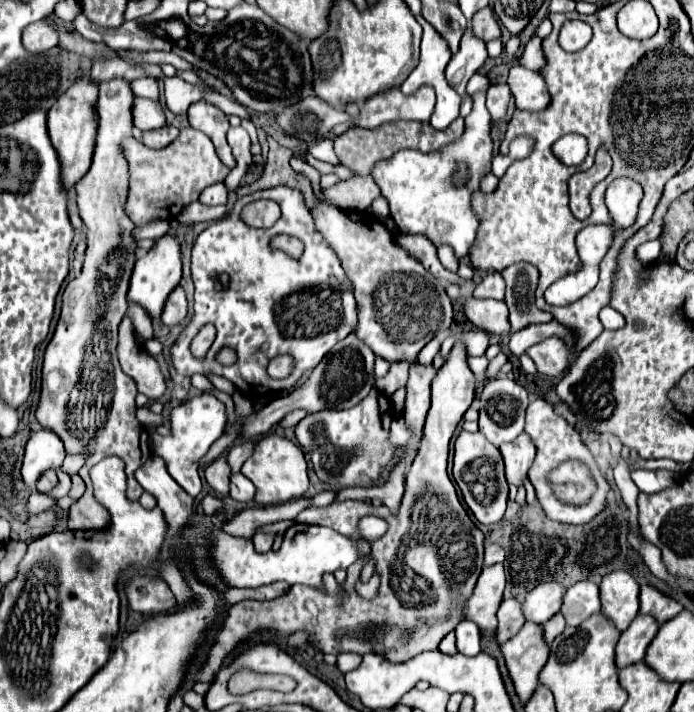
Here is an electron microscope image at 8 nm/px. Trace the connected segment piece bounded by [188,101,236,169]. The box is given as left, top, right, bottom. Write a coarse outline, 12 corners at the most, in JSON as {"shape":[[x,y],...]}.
{"shape":[[206,101],[192,103],[188,121],[206,133],[218,157],[230,167],[236,159],[226,141],[228,117]]}

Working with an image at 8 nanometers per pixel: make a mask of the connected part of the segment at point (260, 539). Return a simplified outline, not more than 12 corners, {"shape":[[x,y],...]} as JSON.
{"shape":[[256,533],[254,547],[260,553],[272,549],[274,533]]}

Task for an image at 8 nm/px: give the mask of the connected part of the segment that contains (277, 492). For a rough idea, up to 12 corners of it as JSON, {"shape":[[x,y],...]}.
{"shape":[[280,435],[258,441],[242,473],[258,505],[300,499],[308,465]]}

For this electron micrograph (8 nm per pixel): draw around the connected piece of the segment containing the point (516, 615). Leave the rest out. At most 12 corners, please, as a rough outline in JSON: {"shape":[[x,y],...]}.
{"shape":[[504,599],[498,609],[496,643],[514,637],[522,625],[522,605]]}

